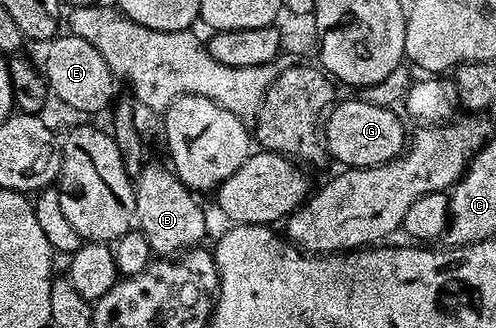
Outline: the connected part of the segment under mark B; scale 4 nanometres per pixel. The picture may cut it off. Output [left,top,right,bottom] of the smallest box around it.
[135,163,205,255]

